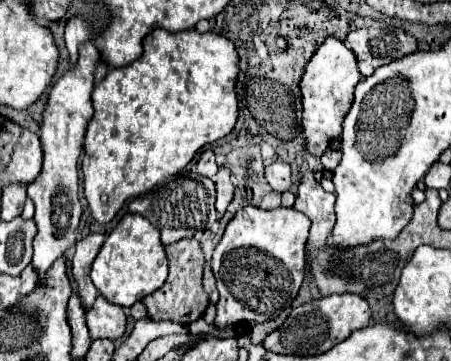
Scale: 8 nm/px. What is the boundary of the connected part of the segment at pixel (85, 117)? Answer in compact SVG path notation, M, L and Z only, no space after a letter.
M93 41L81 43L79 59L57 79L49 91L49 99L43 111L41 121L41 145L43 145L43 167L41 173L33 183L27 185L27 195L35 203L35 223L37 235L33 239L33 267L43 277L47 267L55 259L59 259L73 243L75 243L75 229L81 217L81 203L77 197L79 191L79 157L83 151L83 137L85 127L93 117L91 105L91 91L93 91L93 75L99 63L99 49Z

